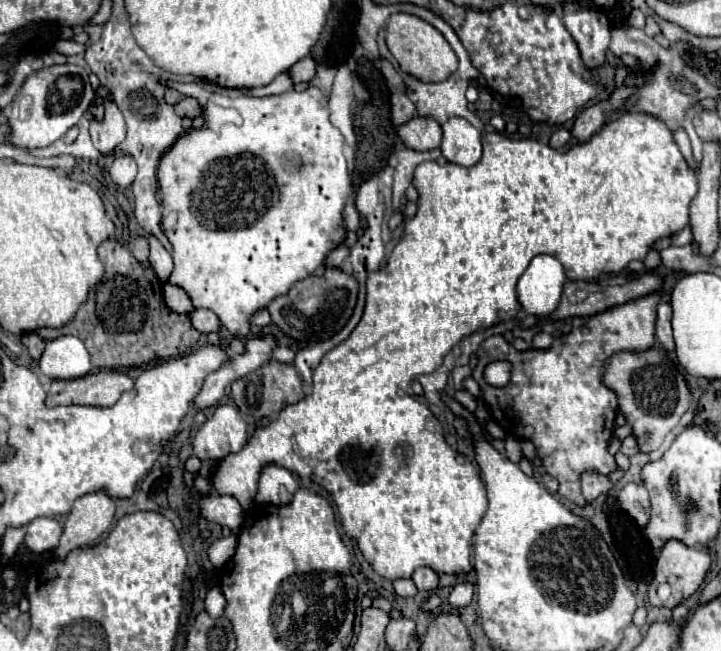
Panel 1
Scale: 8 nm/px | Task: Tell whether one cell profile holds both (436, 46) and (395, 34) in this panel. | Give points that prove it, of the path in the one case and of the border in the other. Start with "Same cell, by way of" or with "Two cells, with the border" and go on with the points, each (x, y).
Same cell, by way of (416, 42), (395, 37)

